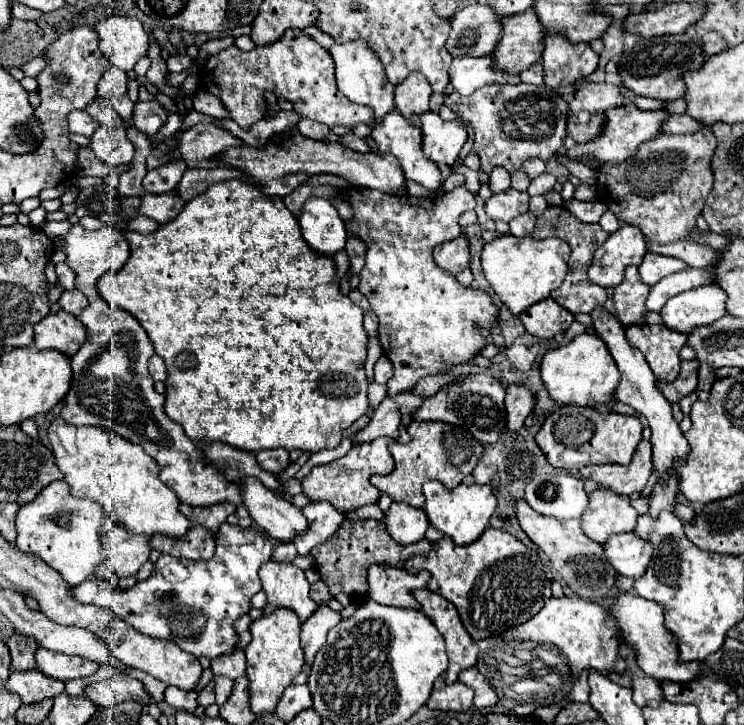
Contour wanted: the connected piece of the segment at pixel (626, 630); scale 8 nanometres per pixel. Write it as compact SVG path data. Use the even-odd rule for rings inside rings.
M622 592L614 598L608 614L618 622L618 640L628 644L636 650L638 666L656 680L670 680L670 682L688 682L694 676L710 672L705 662L678 662L678 646L674 636L664 626L664 610L656 602L644 600L632 592Z

